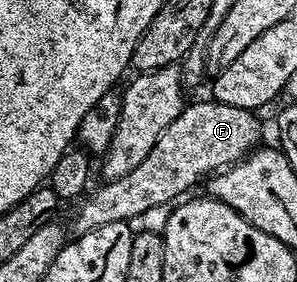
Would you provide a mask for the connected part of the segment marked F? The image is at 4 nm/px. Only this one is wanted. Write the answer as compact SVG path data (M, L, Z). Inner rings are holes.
M213 99L187 104L180 115L164 127L164 135L156 139L156 147L152 147L151 153L133 171L102 183L94 194L91 192L81 202L83 205L79 207L69 232L74 237L83 237L88 231L96 231L96 227L117 221L127 222L134 215L144 214L148 207L177 202L191 192L189 189L197 181L205 182L211 175L229 169L259 144L258 121L254 117L257 116L249 109L228 107L228 103Z

